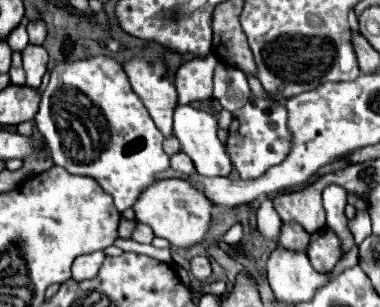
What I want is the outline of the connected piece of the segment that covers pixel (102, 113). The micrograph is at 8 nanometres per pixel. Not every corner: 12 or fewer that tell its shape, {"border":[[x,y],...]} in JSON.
{"border":[[62,61],[34,123],[120,213],[170,167],[118,61]]}

